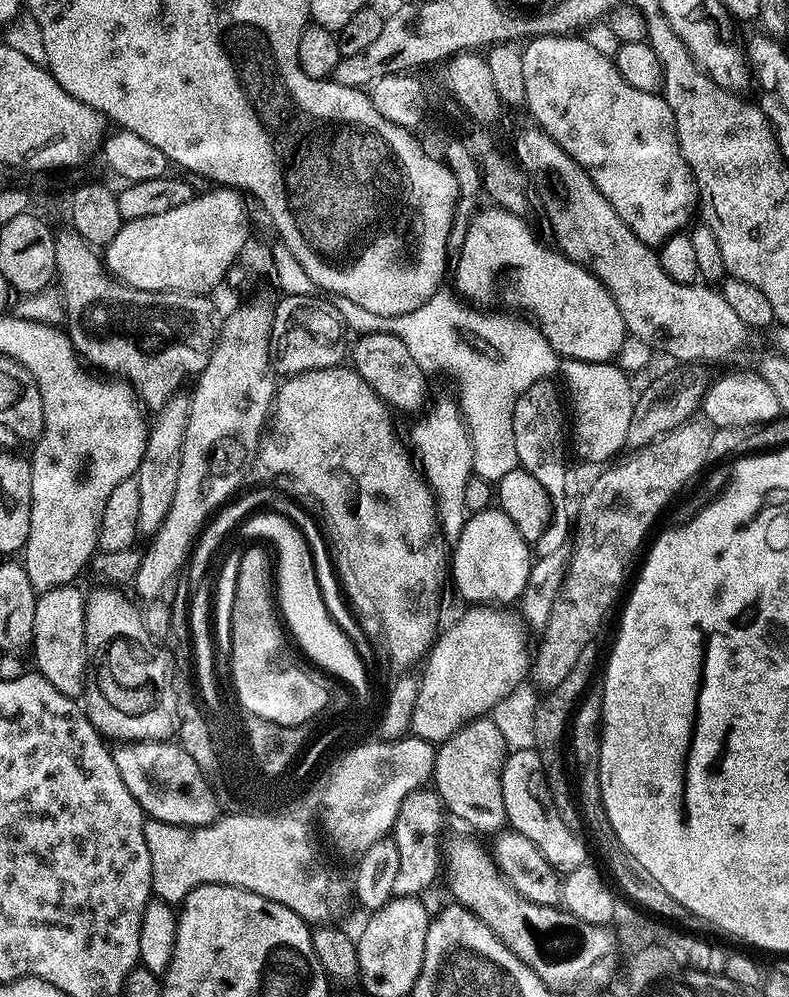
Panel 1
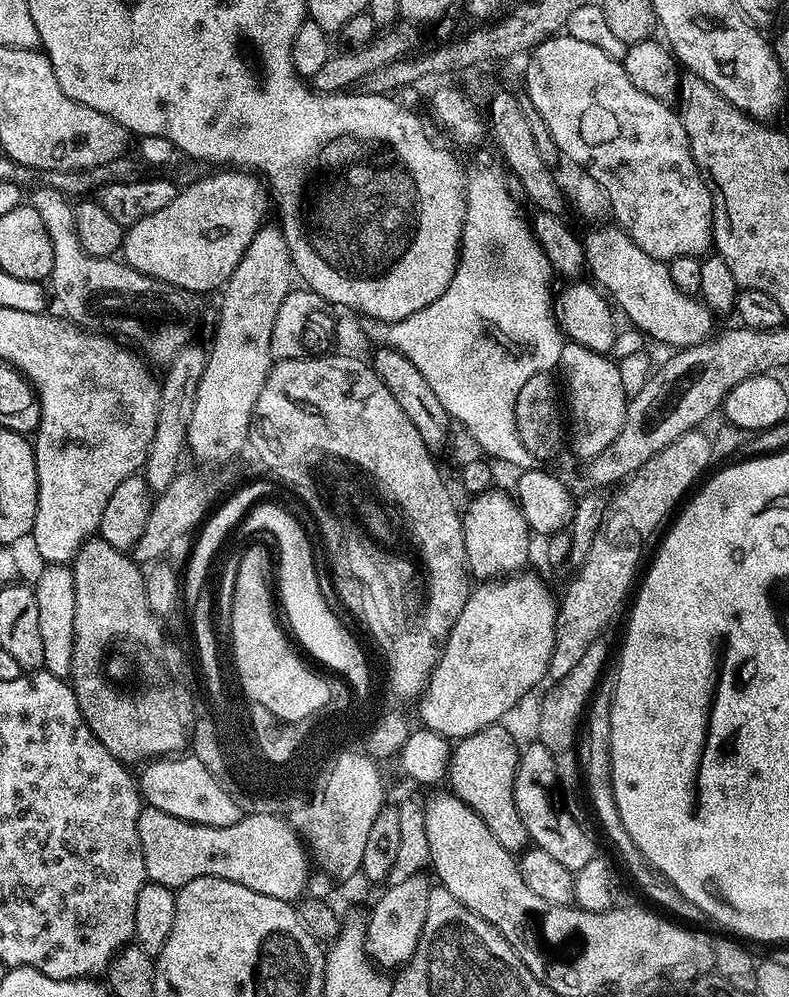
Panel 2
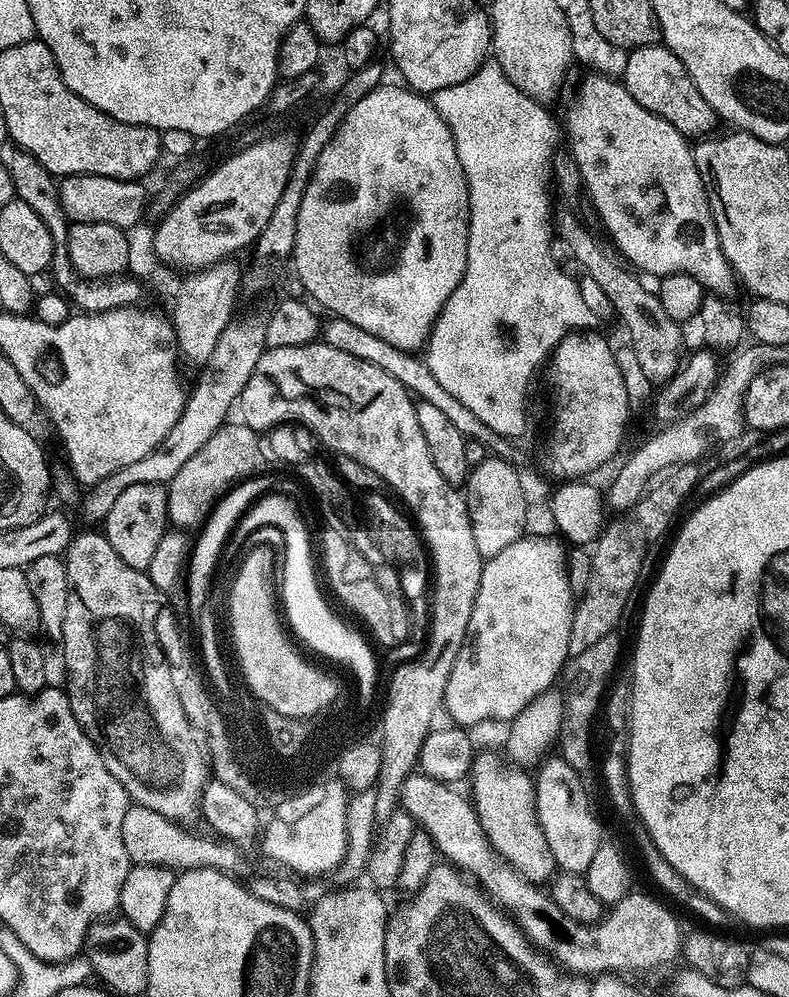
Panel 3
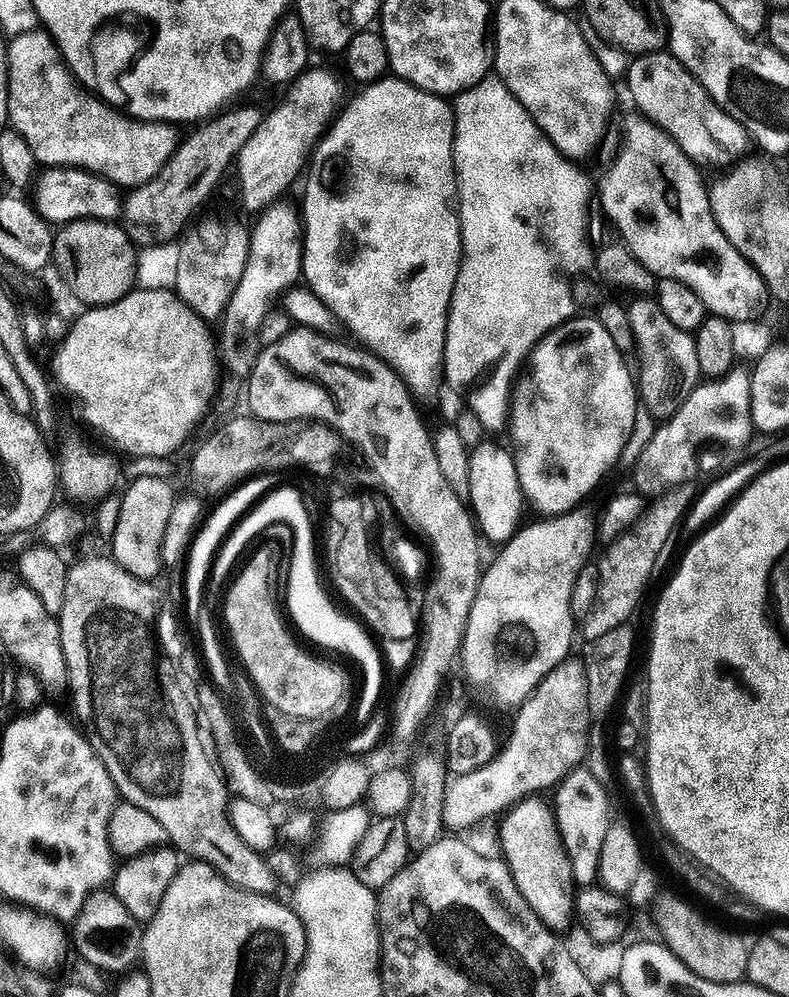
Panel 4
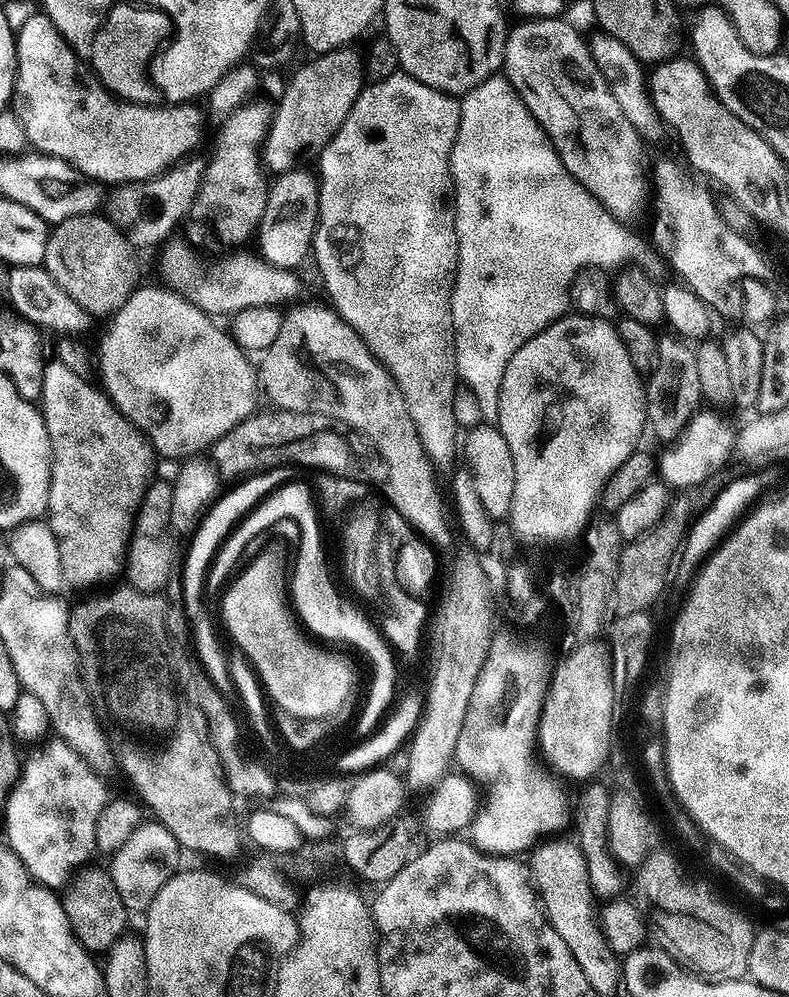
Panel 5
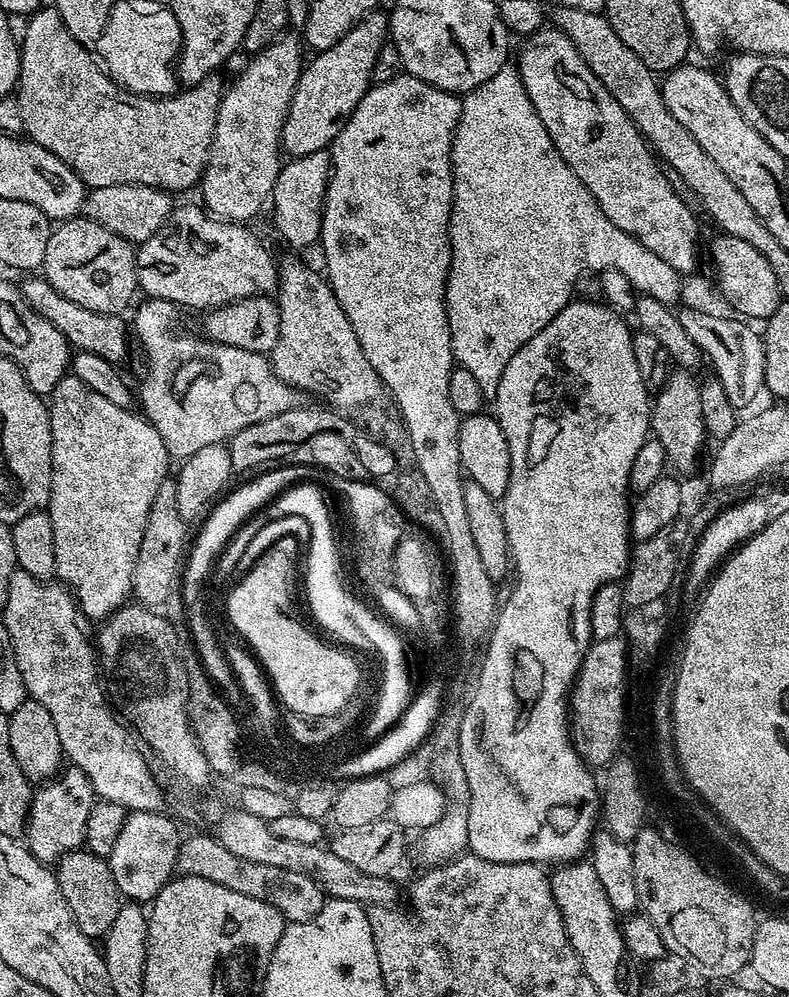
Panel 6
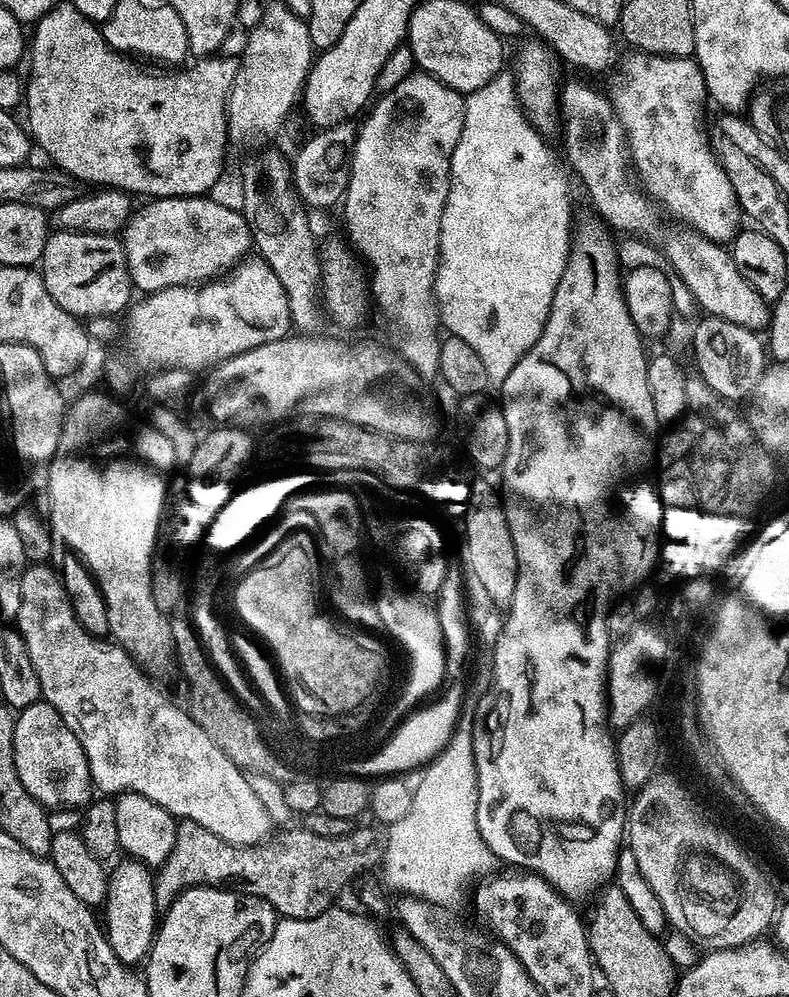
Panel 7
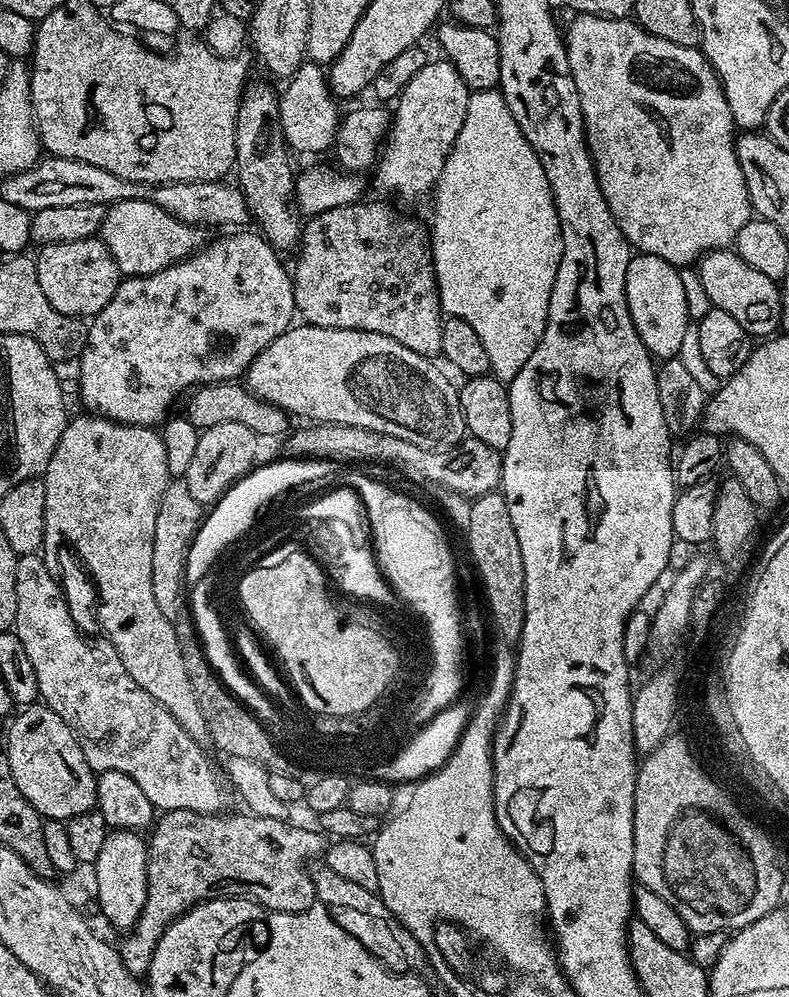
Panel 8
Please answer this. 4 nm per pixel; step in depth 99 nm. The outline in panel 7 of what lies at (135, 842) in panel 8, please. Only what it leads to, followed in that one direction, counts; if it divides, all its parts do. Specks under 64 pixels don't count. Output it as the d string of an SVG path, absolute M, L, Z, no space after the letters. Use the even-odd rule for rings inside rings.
M124 858L121 861L121 864L113 872L111 869L106 876L108 889L102 905L104 911L102 929L113 954L124 965L136 966L136 963L139 965L147 957L148 949L152 946L152 938L156 935L158 923L156 890L153 877L145 865L131 858Z

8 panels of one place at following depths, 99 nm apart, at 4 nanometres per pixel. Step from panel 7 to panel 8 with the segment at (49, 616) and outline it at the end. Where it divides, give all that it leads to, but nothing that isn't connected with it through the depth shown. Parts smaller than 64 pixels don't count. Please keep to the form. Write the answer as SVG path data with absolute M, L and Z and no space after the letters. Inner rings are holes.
M40 554L19 557L17 562L17 618L14 625L16 636L22 642L22 646L26 646L26 654L34 665L34 674L38 674L40 700L70 725L72 731L76 734L76 739L80 741L82 754L86 754L86 762L93 772L99 774L106 770L118 770L122 774L130 774L130 778L134 778L134 782L138 782L138 786L142 786L142 791L146 793L146 798L150 798L153 808L157 810L178 810L181 808L182 810L194 810L195 812L219 813L223 809L220 807L224 804L225 785L222 780L222 785L220 785L220 780L216 777L216 772L212 769L212 764L208 761L207 754L204 753L207 751L198 742L194 742L194 738L190 738L190 734L186 734L186 730L182 730L182 726L178 726L175 718L162 705L154 702L154 698L150 698L150 694L146 694L146 690L142 690L142 686L138 686L138 682L134 682L134 678L130 678L130 674L126 674L126 666L122 666L122 658L118 658L118 650L114 650L114 646L108 639L87 640L80 633L80 628L76 625L76 620L72 617L71 610L68 609L68 600L64 597L64 592L60 589L59 582L52 577L52 572L48 569L48 564L42 557L43 555Z

